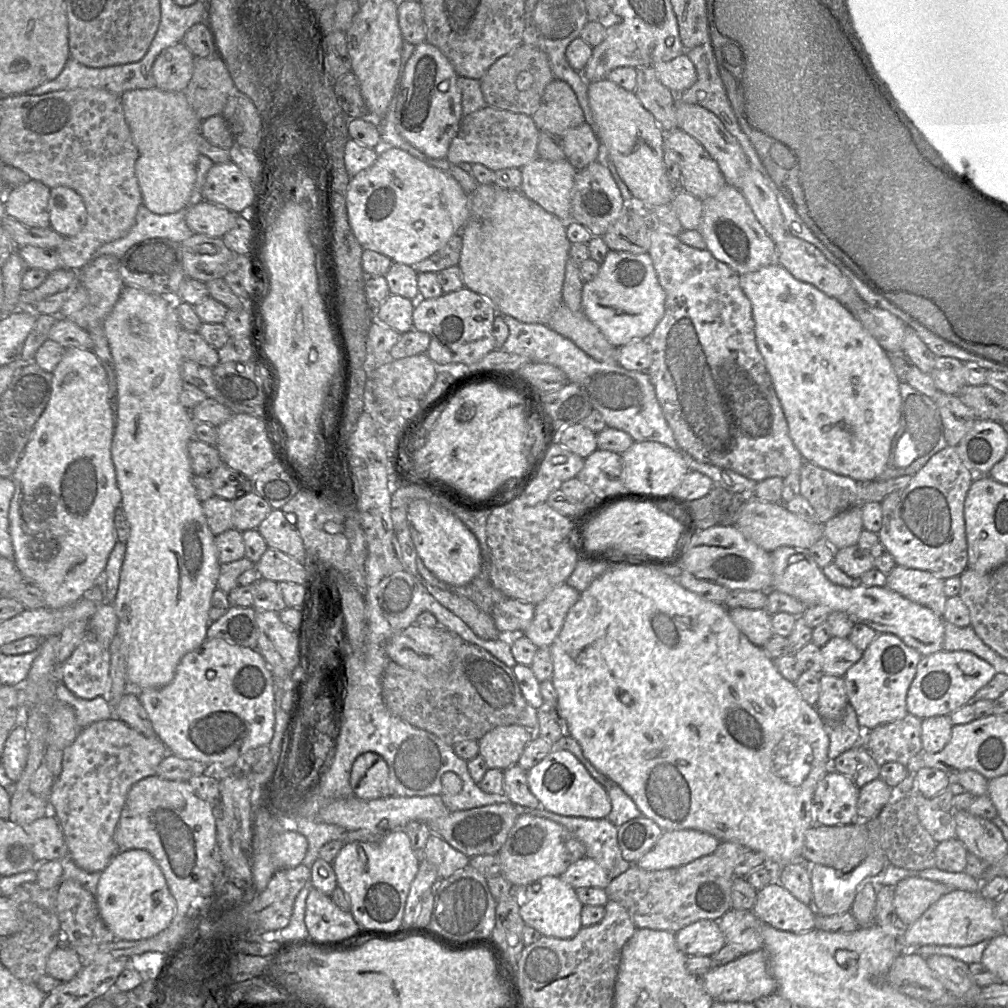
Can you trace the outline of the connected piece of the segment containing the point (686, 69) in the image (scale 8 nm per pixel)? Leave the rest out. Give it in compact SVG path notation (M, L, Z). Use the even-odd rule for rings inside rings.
M686 54L652 66L661 84L675 94L690 88L697 79L696 69Z

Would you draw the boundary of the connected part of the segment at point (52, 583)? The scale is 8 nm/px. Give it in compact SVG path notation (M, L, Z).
M69 347L66 348L63 358L52 374L52 392L49 402L34 425L30 439L11 476L15 492L9 508L9 530L16 568L25 581L34 584L43 593L46 608L60 609L79 600L87 590L98 584L104 575L108 557L118 541L114 515L115 510L121 505L122 494L116 484L115 467L111 457L114 406L111 403L108 377L103 365L92 350Z

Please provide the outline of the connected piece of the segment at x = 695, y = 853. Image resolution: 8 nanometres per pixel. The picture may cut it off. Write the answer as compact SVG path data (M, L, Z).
M694 829L665 831L636 865L650 871L677 868L713 854L720 842L716 837Z

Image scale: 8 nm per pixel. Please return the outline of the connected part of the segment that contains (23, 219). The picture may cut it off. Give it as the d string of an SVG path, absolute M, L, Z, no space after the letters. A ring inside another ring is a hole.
M30 179L5 193L3 197L5 214L28 227L50 227L49 196L49 187Z

